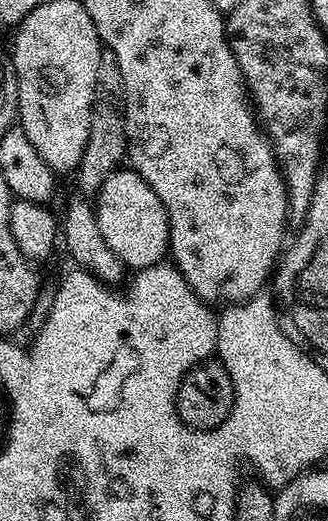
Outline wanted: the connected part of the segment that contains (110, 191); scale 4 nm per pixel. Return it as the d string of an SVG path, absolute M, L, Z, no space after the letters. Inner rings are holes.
M118 168L112 174L107 175L95 195L95 213L99 232L103 234L107 248L111 248L111 252L115 252L115 256L119 256L119 260L125 263L126 267L138 271L148 266L158 265L164 259L161 257L166 257L169 248L167 212L163 208L159 196L155 196L155 192L137 175L136 170Z

